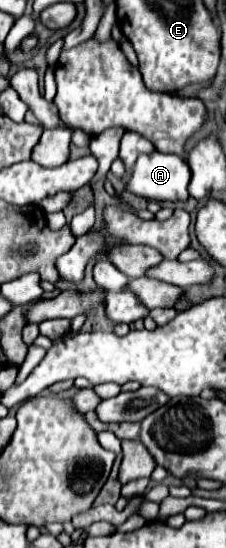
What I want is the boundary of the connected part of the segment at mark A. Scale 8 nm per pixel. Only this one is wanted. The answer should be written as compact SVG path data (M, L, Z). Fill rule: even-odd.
M153 150L151 154L139 154L139 158L131 168L129 178L125 178L123 184L129 194L135 194L139 198L157 200L157 202L163 202L163 200L185 202L189 198L189 192L187 192L189 178L191 178L189 166L177 154L163 154L159 150Z

